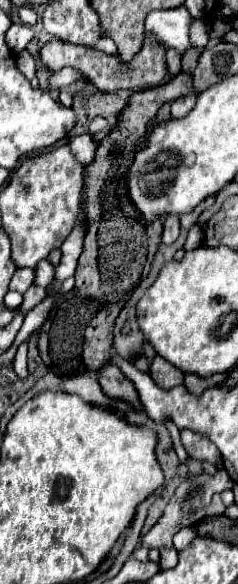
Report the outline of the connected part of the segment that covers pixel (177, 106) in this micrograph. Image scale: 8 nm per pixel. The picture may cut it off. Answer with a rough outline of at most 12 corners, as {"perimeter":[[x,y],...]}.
{"perimeter":[[196,94],[172,102],[172,118],[184,118],[196,104]]}

